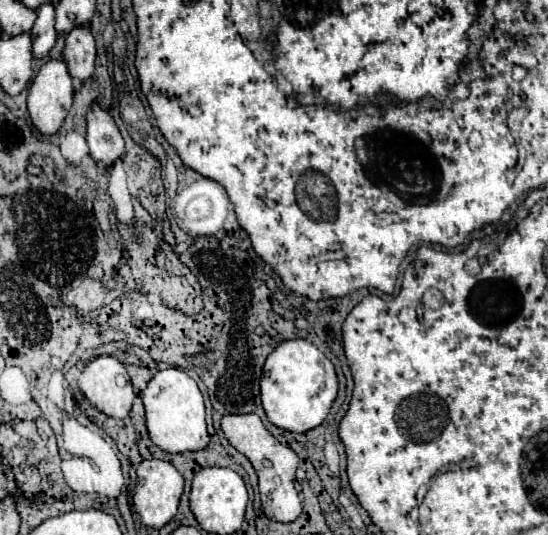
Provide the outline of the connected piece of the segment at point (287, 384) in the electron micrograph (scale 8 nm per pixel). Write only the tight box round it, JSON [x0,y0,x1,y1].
[260,339,338,433]

